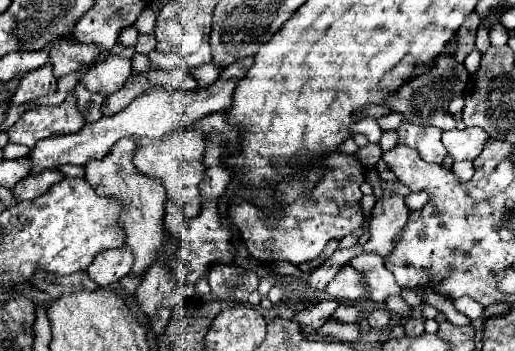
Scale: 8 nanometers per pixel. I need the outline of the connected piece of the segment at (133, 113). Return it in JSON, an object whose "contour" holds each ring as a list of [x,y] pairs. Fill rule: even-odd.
{"contour":[[[241,58],[233,64],[229,64],[227,68],[223,68],[221,76],[215,84],[211,84],[209,88],[197,88],[197,90],[175,90],[175,92],[147,92],[139,98],[135,98],[125,110],[113,114],[113,116],[103,116],[93,124],[87,124],[83,130],[67,134],[67,136],[51,136],[51,140],[41,140],[29,154],[33,166],[31,166],[31,174],[39,174],[43,170],[57,170],[63,164],[79,164],[83,166],[85,162],[93,160],[93,158],[103,158],[111,146],[125,138],[125,136],[139,136],[139,138],[159,138],[167,132],[173,132],[175,128],[183,128],[189,126],[197,120],[201,120],[203,116],[215,114],[215,112],[223,112],[231,106],[231,98],[237,83],[245,77],[245,72],[251,68],[253,58]]]}

